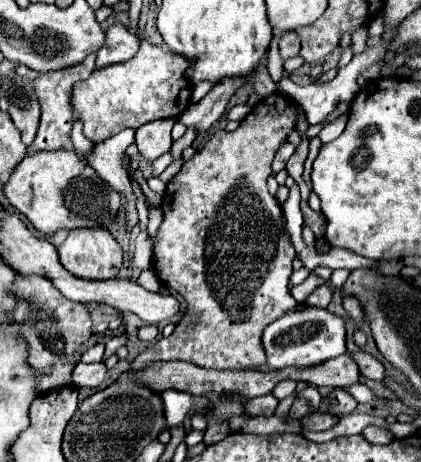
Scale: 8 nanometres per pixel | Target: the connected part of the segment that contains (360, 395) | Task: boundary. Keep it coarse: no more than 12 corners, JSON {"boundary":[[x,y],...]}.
{"boundary":[[350,384],[344,389],[356,402],[370,402],[374,392],[364,384]]}

